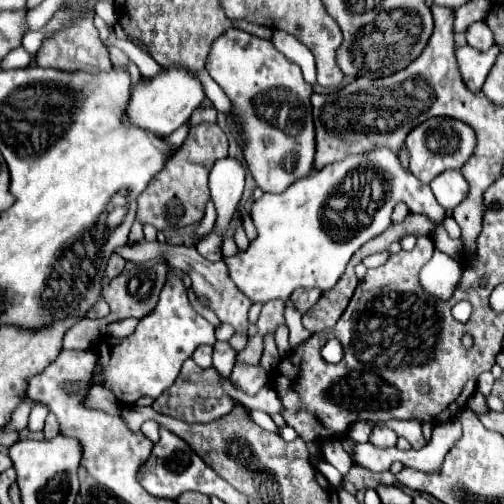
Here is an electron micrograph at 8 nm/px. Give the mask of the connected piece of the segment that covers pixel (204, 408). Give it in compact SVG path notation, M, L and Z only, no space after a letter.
M192 359L184 361L182 365L182 375L178 375L176 383L164 391L156 401L154 401L154 409L162 415L170 415L176 419L182 419L186 423L208 423L214 421L216 417L226 415L228 411L232 411L236 407L238 401L234 401L222 387L222 377L220 373L210 367L210 369L202 369L198 367Z

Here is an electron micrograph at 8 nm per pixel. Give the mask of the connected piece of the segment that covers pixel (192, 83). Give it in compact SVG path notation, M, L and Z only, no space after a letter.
M162 67L154 77L148 77L138 85L134 85L132 99L126 109L128 113L126 121L166 137L172 131L176 131L180 125L184 125L204 99L206 99L204 87L194 71L184 67Z

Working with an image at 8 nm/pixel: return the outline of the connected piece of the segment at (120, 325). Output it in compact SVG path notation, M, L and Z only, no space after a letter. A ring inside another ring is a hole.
M124 319L124 321L110 323L110 325L108 325L108 335L110 335L110 337L124 339L124 337L132 335L132 331L136 329L136 325L138 325L138 319Z

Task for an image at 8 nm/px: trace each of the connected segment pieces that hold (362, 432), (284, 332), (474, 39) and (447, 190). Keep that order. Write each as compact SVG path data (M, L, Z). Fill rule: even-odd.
M356 421L350 431L348 431L348 437L354 439L356 443L366 443L368 441L368 433L372 433L372 427L376 423L374 421Z
M285 324L280 325L276 330L274 339L281 359L287 357L290 353L286 352L290 352L292 350L289 344L288 337L289 337L288 327Z
M478 21L478 23L472 23L468 29L466 29L466 39L468 39L468 45L480 49L480 51L488 51L492 45L494 45L494 39L492 39L492 31L488 29L488 25L484 21Z
M444 171L440 173L432 183L432 193L436 197L436 201L444 207L444 209L454 209L466 195L468 195L468 183L462 177L460 171Z

